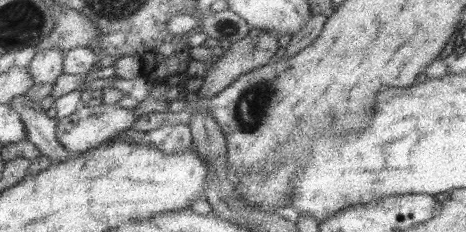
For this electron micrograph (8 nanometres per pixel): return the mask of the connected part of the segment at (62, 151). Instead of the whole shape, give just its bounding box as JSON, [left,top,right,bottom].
[17,104,72,163]

